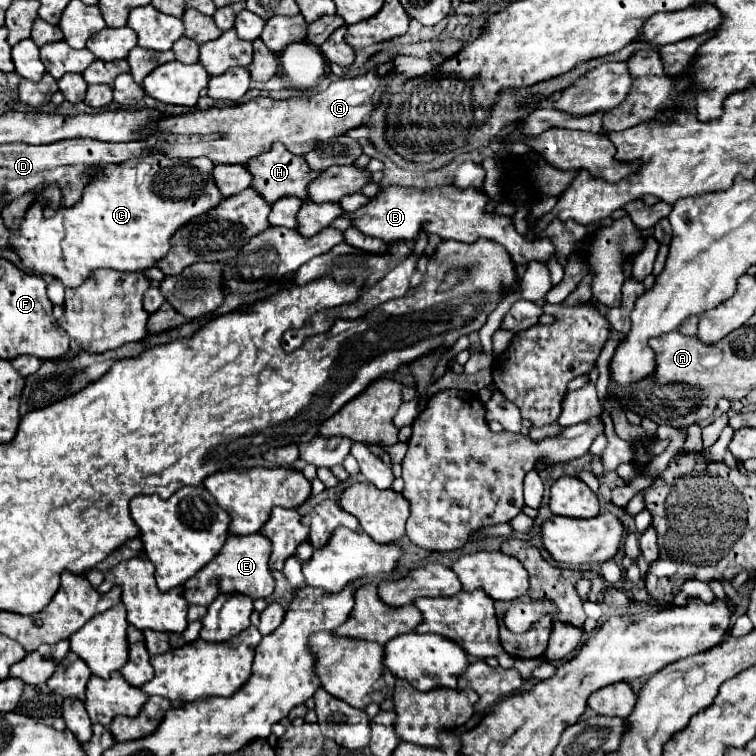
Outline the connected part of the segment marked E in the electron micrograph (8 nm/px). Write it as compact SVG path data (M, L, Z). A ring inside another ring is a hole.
M230 535L226 545L214 557L214 561L210 561L194 577L190 577L190 581L184 583L182 595L188 601L188 605L204 607L208 607L220 593L242 593L252 599L266 599L274 591L274 579L268 569L268 557L270 541L264 535Z

